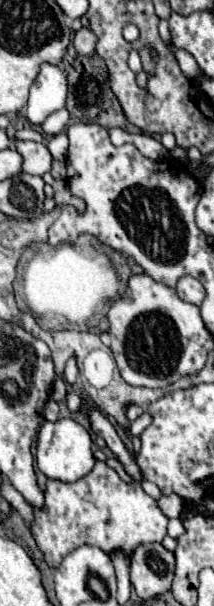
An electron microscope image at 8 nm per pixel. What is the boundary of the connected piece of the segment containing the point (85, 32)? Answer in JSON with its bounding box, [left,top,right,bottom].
[74,28,96,56]

